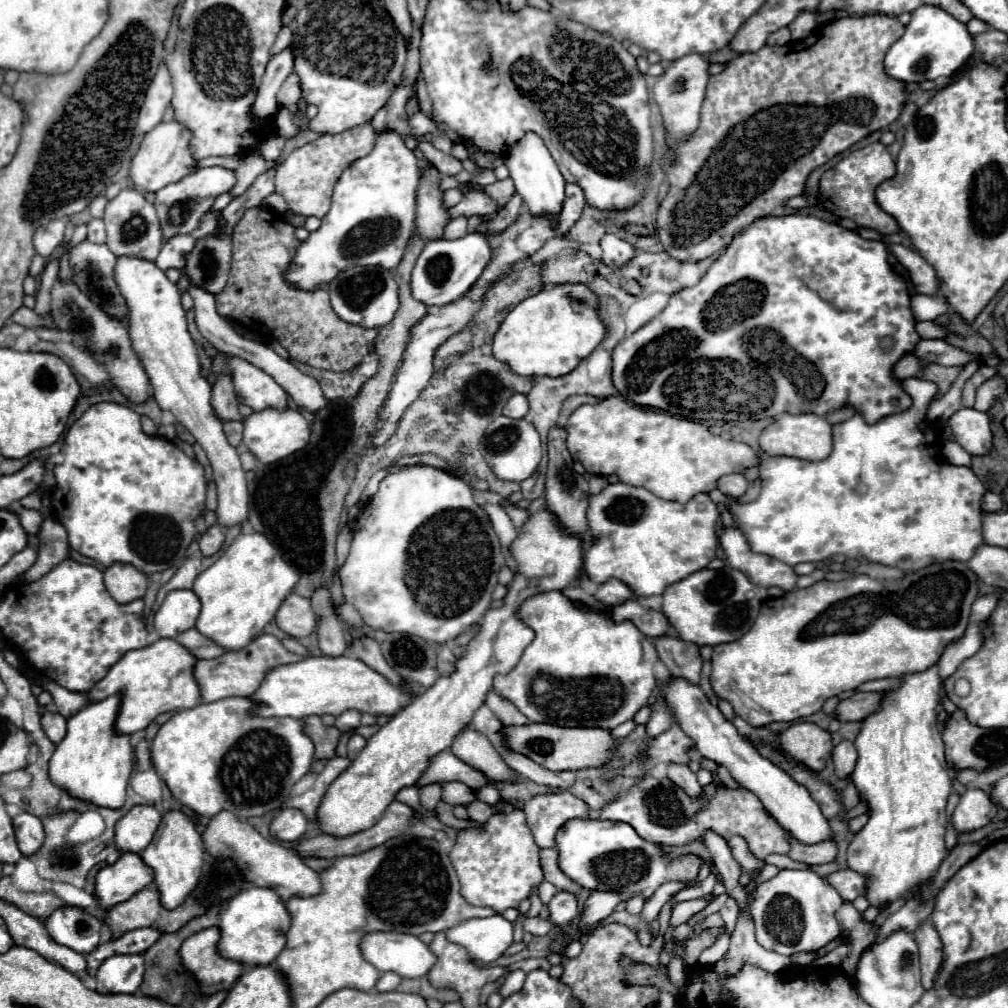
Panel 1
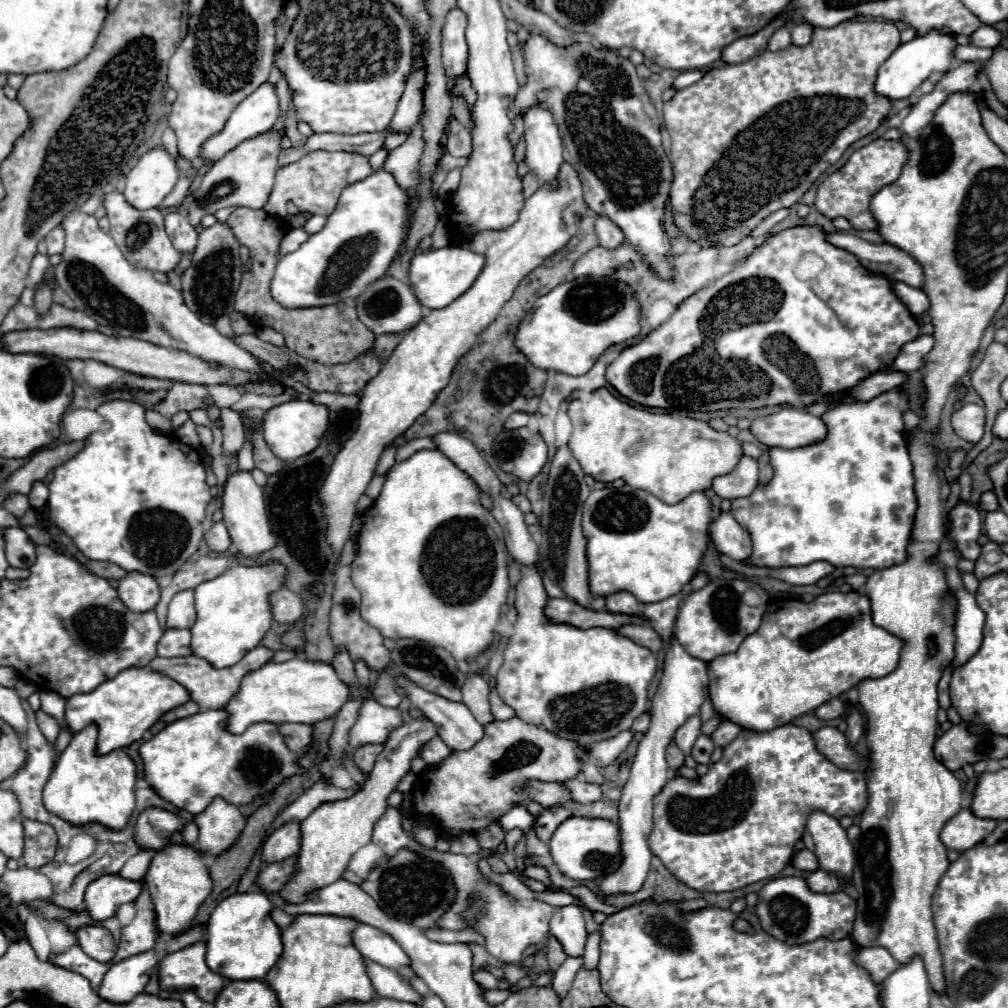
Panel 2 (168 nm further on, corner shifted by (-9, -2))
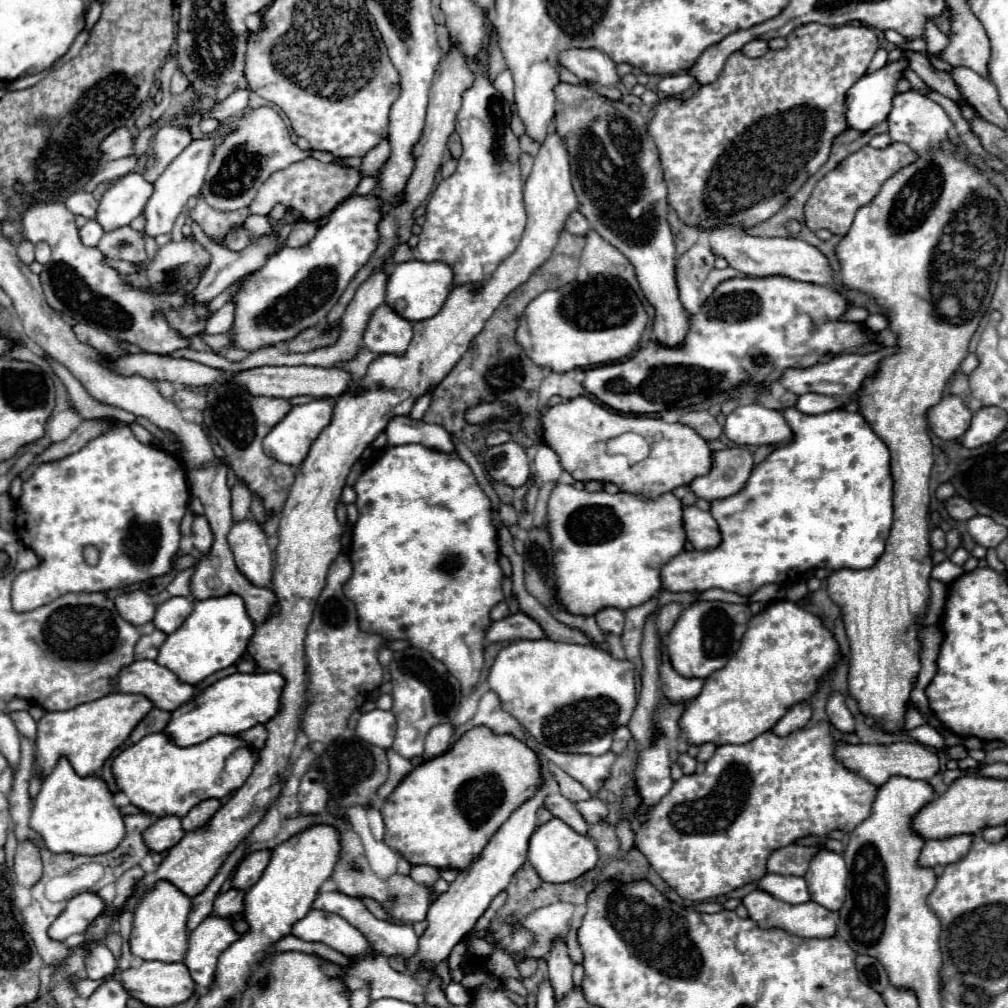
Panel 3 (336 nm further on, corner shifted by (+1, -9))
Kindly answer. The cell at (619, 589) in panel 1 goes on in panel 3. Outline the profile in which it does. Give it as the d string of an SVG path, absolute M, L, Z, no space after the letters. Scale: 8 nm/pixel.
M608 607L608 609L598 611L594 617L598 619L598 627L602 627L602 631L606 635L622 635L622 629L624 629L624 613L620 609Z

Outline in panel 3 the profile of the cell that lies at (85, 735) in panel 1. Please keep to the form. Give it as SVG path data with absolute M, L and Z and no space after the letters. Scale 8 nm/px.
M60 759L54 771L42 781L42 789L32 805L30 827L42 837L52 853L100 855L116 849L124 839L124 821L112 801L106 783L96 777L78 777L66 759Z

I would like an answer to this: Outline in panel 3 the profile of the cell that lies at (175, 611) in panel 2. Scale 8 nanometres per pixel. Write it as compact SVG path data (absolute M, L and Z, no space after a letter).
M172 597L164 601L162 605L158 605L154 615L156 629L160 629L166 635L174 633L186 621L186 615L190 615L192 607L194 607L192 601L186 597Z

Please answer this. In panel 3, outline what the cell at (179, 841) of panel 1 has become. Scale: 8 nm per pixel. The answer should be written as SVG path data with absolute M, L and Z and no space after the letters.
M158 881L154 885L154 891L144 893L134 909L134 919L132 919L132 935L130 935L132 955L144 961L164 961L164 963L184 961L188 949L186 919L190 913L190 903L192 903L190 897L178 891L168 881Z

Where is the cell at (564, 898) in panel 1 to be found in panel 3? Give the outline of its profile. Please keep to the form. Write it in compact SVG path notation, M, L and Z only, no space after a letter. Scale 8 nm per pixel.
M564 941L554 943L552 951L546 957L546 963L548 963L548 973L550 973L548 979L550 979L550 985L554 989L554 999L558 1001L574 989L574 985L572 985L574 963L568 957L568 949L566 949Z

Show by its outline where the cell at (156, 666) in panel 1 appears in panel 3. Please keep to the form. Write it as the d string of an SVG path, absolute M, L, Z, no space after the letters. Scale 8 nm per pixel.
M110 693L102 699L92 703L78 705L70 711L48 711L38 721L38 735L36 735L36 753L34 753L34 771L44 779L52 773L56 763L66 757L74 771L80 777L94 775L102 769L104 761L118 749L136 723L152 709L154 705L142 695L128 695L128 693Z

